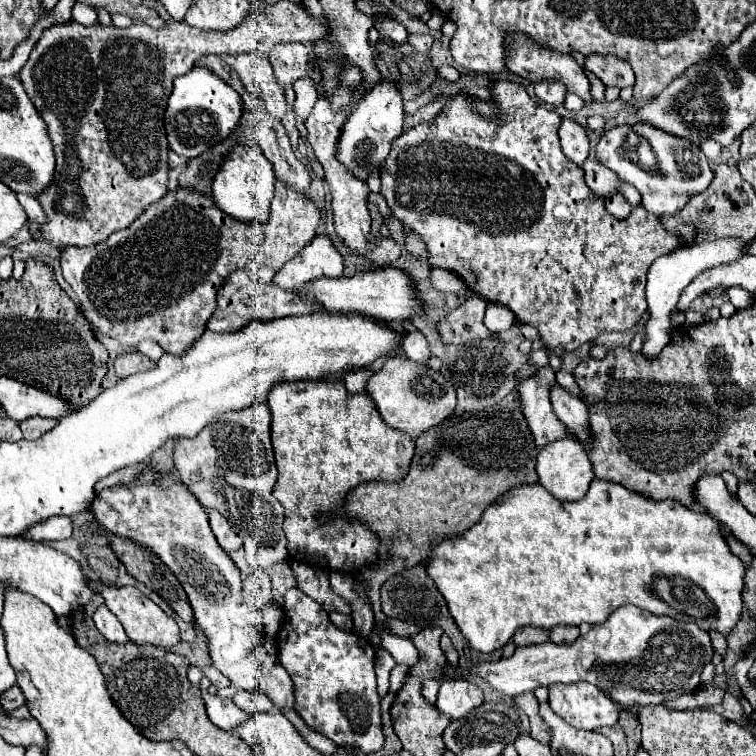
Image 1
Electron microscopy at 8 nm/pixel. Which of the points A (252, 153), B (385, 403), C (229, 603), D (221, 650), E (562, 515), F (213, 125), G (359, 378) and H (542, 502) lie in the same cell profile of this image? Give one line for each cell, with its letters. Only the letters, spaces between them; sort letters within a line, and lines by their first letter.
A
B
C D
E H
F
G

